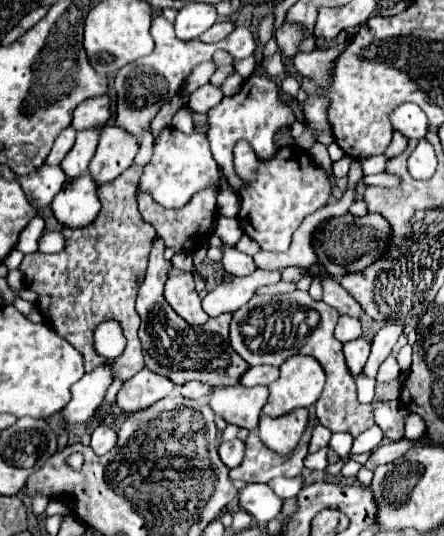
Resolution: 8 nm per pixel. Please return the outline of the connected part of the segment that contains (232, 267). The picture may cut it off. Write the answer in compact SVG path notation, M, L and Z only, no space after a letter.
M212 235L208 239L208 245L210 247L218 247L222 251L222 265L226 269L226 273L230 275L236 275L236 277L242 277L242 275L250 275L252 271L256 271L256 265L254 265L254 259L242 251L238 251L234 245L226 245L222 243L216 235Z

